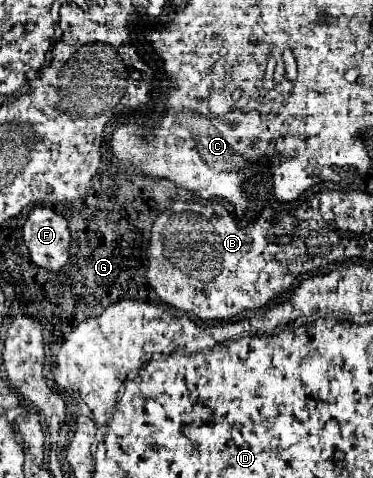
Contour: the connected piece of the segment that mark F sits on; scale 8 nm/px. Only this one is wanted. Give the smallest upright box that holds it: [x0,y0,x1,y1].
[24,207,70,271]

